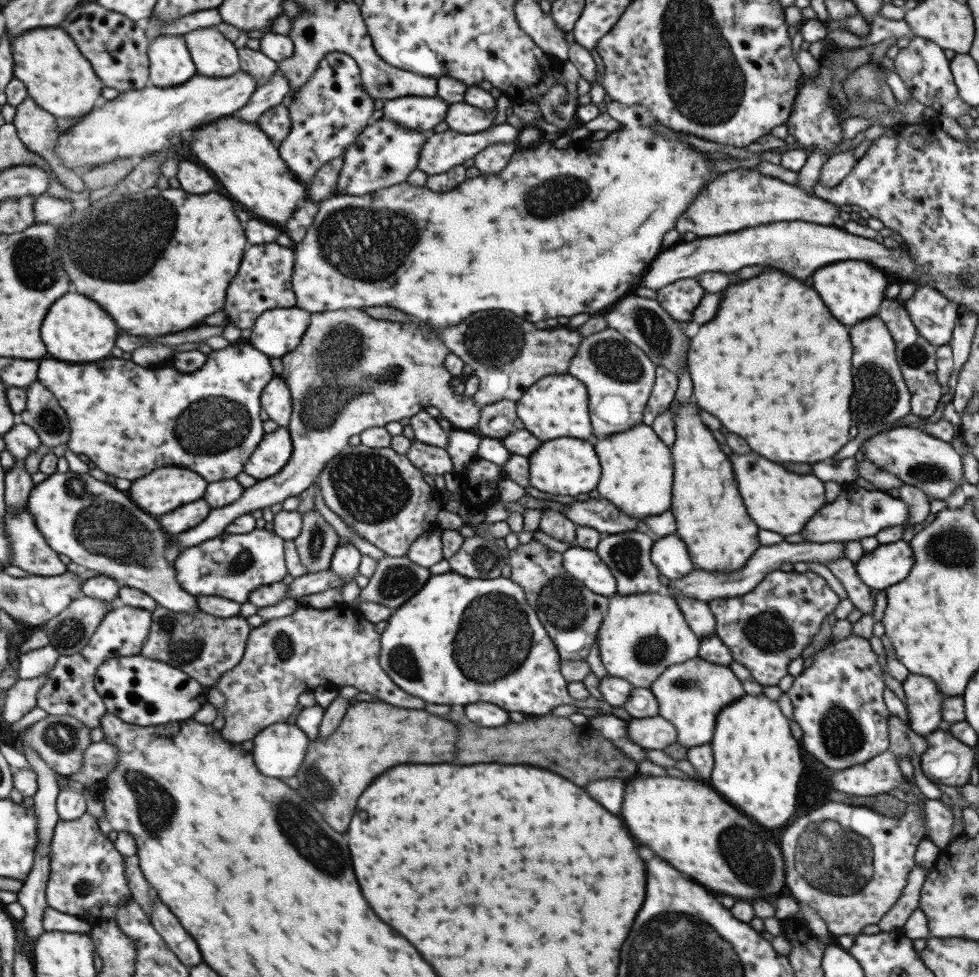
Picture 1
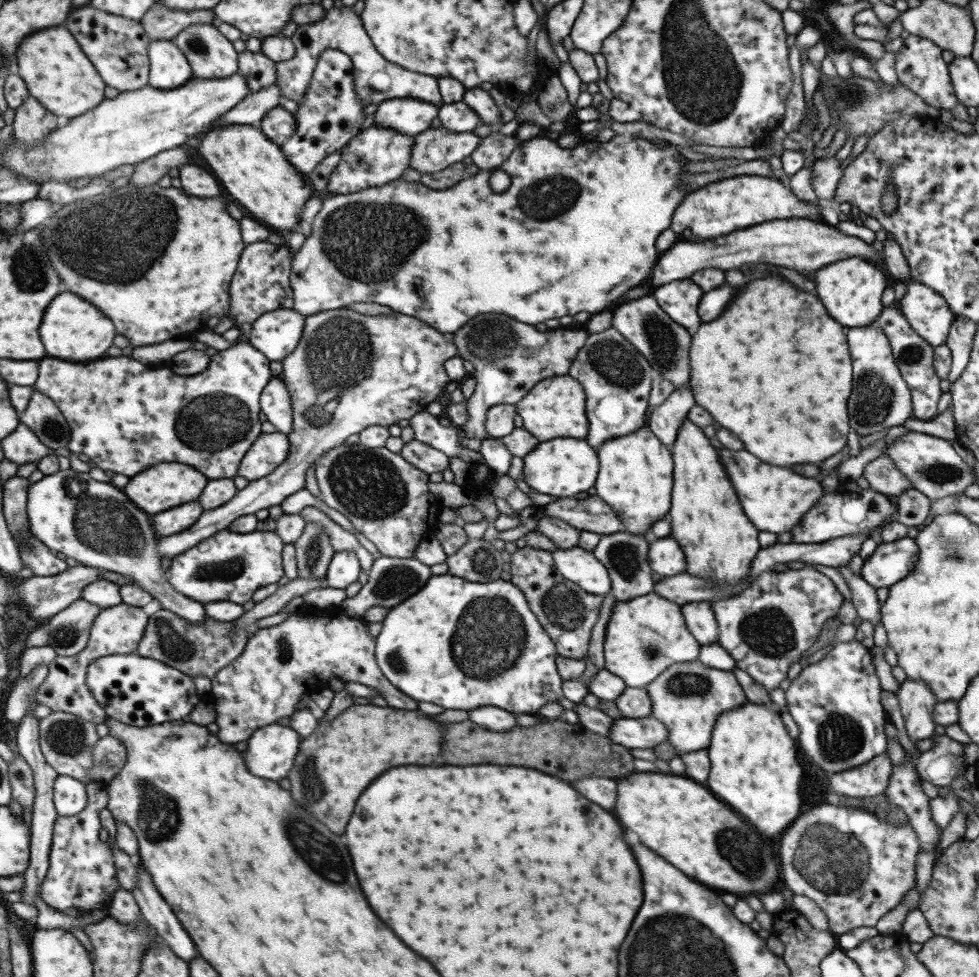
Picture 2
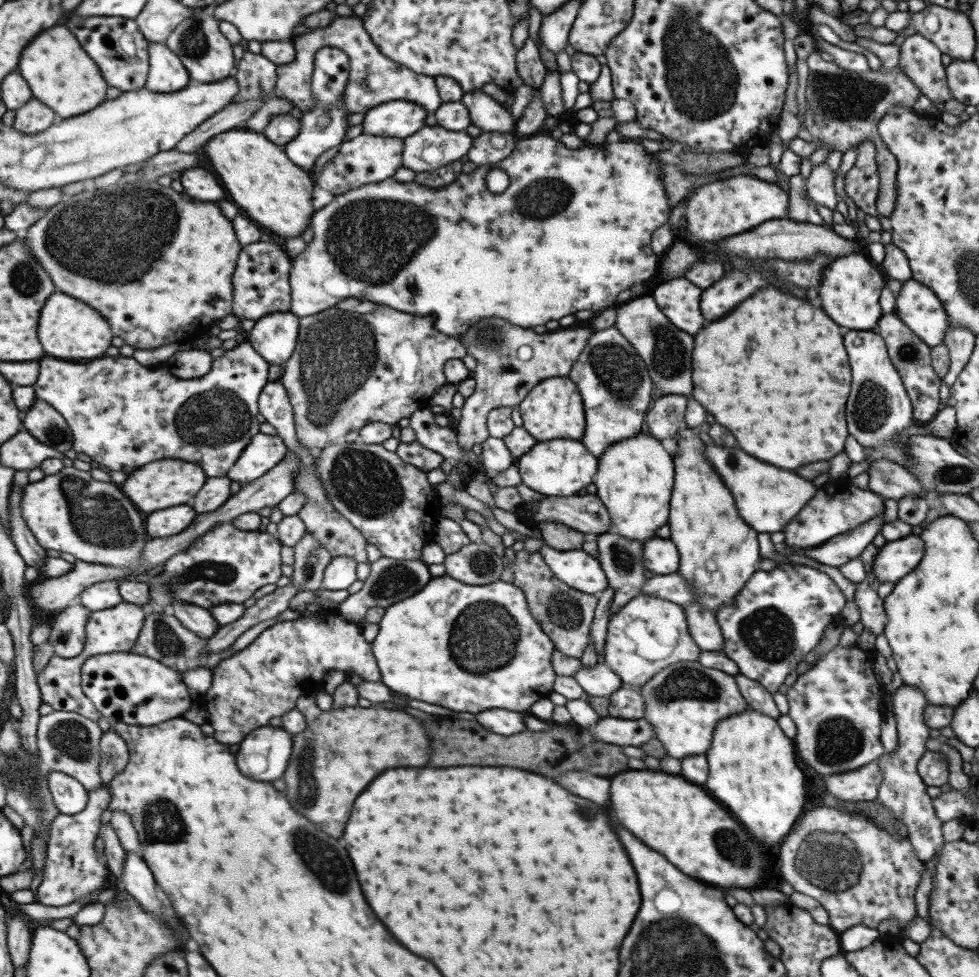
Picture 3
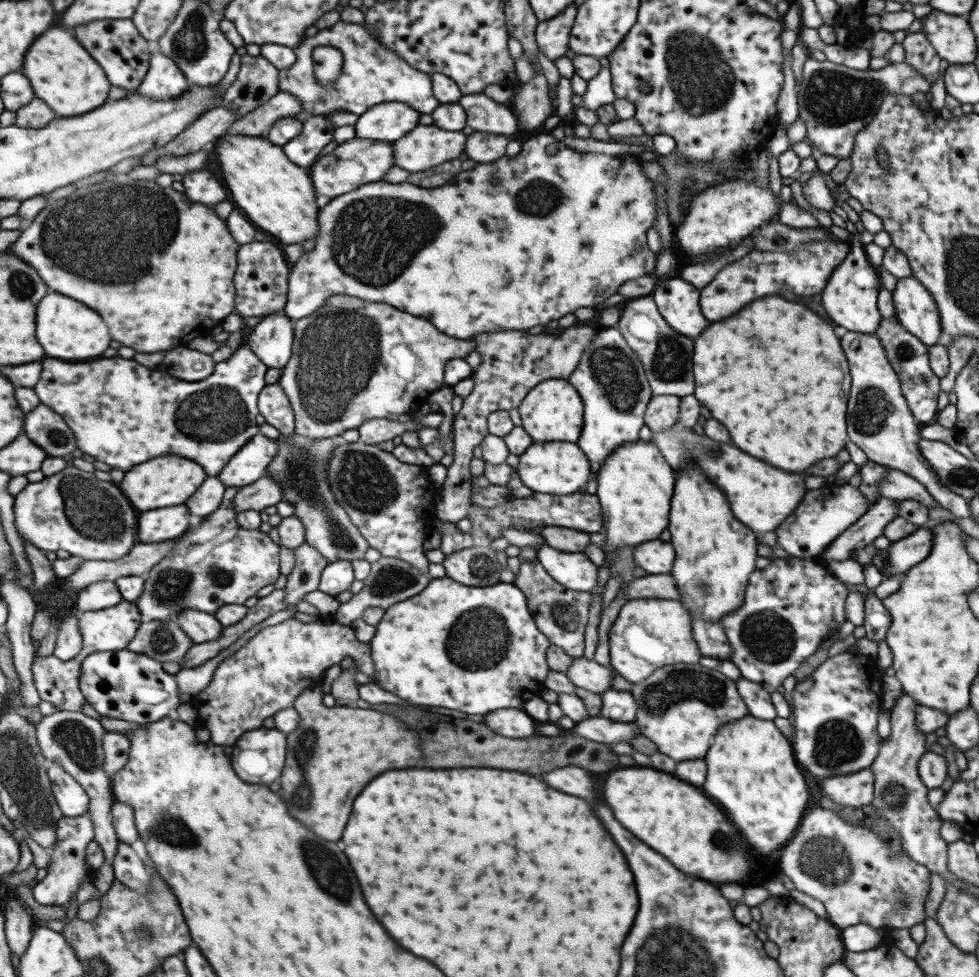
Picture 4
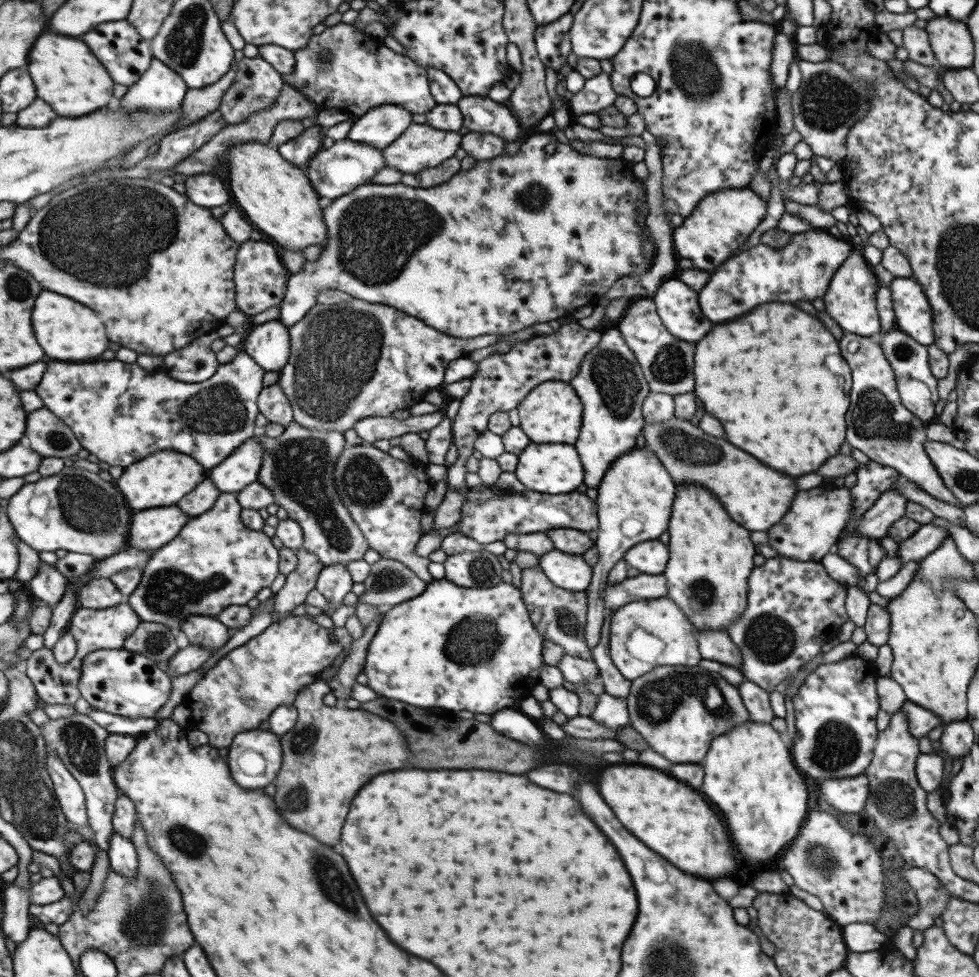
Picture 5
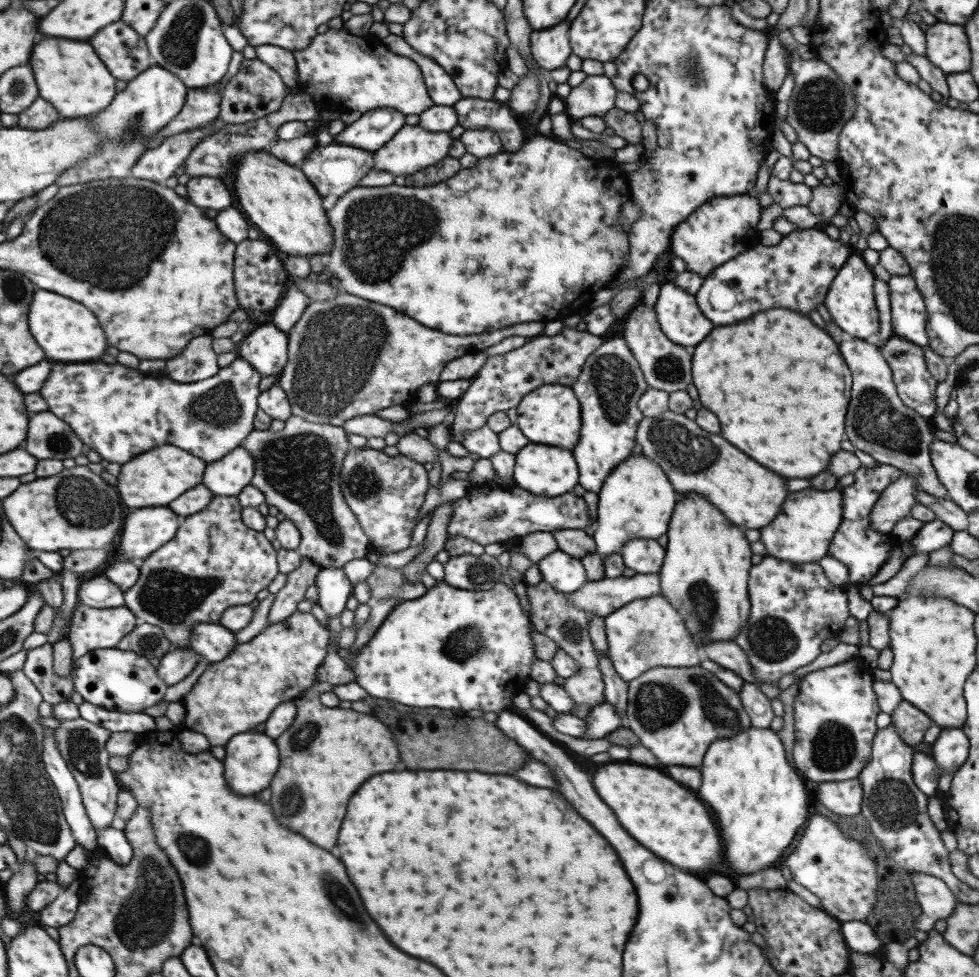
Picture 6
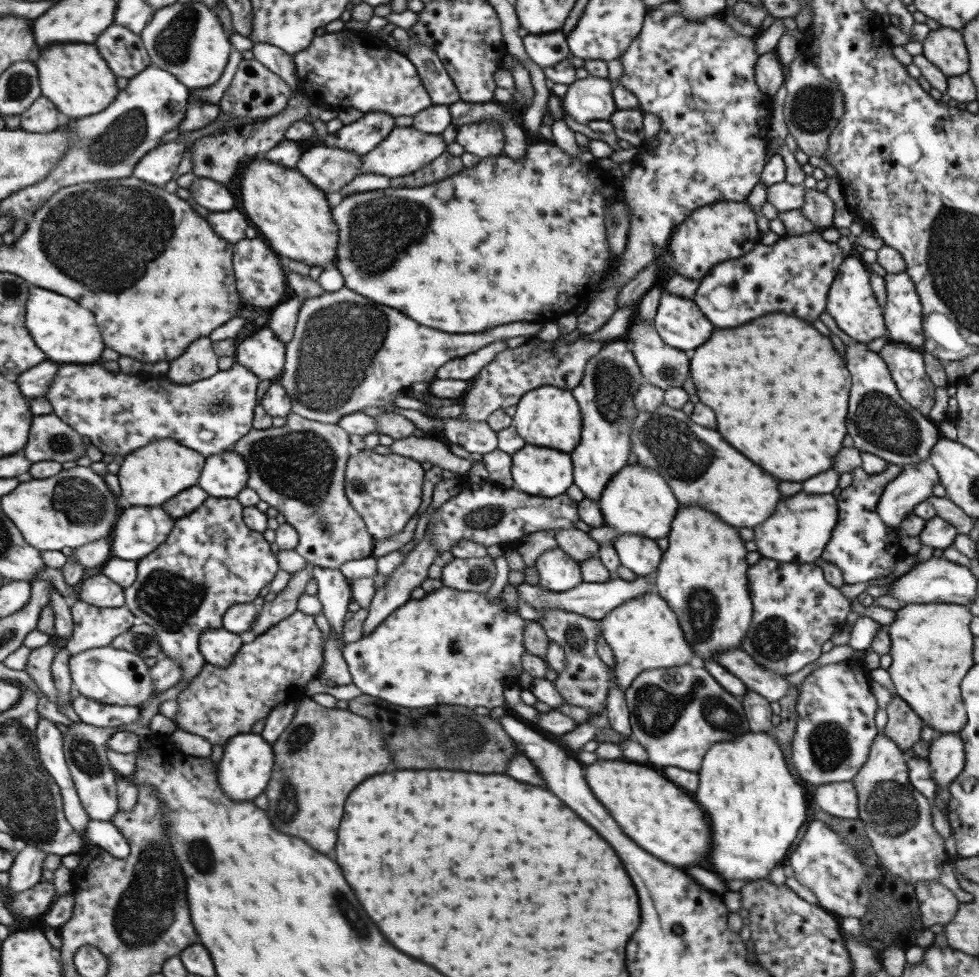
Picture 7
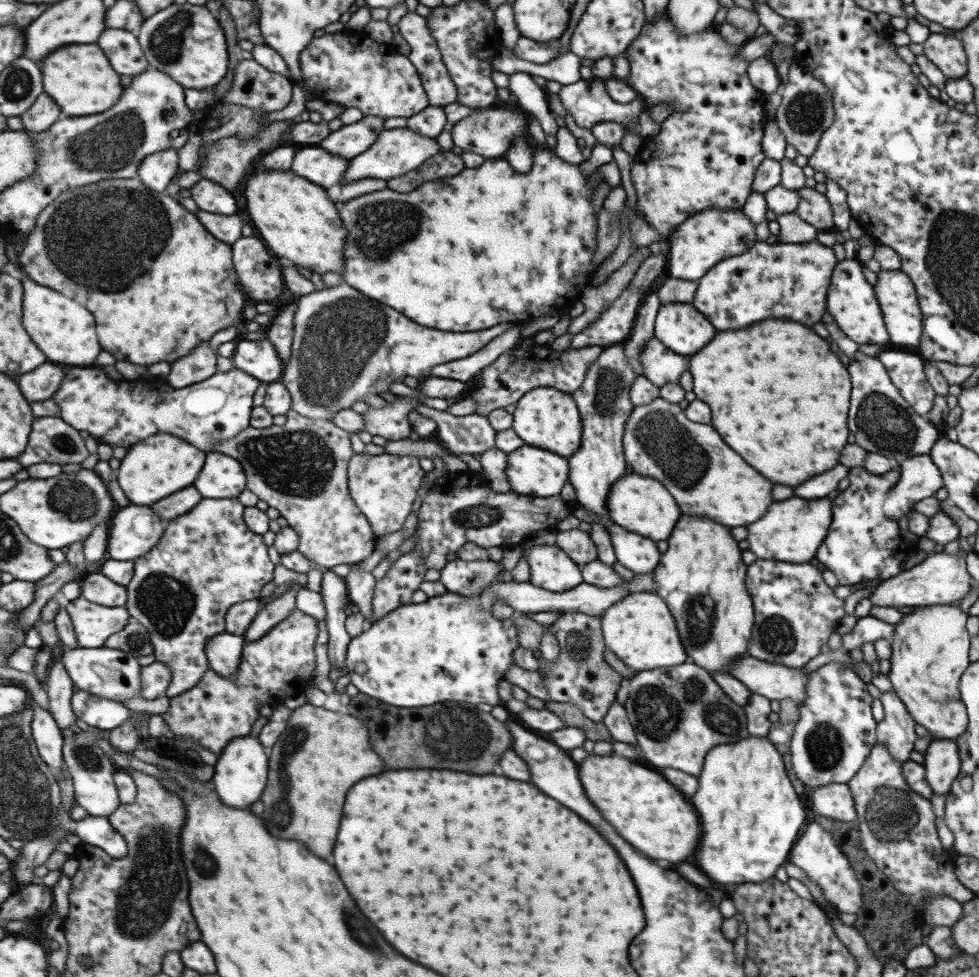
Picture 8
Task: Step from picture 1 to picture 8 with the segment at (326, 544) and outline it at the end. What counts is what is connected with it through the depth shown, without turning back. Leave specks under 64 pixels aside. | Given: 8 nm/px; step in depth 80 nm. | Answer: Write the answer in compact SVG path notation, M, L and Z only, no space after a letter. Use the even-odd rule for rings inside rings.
M292 581L291 588L285 590L280 596L267 602L261 610L257 611L257 615L253 618L249 627L243 634L244 642L253 642L259 640L275 627L275 624L281 622L295 608L295 593L302 587L297 581Z

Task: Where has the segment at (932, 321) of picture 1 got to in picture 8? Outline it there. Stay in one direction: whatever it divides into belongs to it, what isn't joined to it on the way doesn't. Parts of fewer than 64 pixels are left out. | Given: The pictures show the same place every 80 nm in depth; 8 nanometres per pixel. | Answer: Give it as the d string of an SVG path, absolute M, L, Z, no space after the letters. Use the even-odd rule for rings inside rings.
M880 270L877 272L877 282L873 290L883 316L883 322L888 332L891 346L916 346L923 329L922 314L917 302L916 292L909 277L899 270Z

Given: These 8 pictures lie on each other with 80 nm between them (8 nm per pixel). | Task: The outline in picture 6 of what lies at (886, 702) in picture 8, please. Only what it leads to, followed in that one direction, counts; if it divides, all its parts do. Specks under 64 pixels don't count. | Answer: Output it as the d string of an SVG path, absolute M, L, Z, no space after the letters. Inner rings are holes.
M902 700L889 716L893 732L911 746L922 742L923 734L931 726L931 719L906 700Z

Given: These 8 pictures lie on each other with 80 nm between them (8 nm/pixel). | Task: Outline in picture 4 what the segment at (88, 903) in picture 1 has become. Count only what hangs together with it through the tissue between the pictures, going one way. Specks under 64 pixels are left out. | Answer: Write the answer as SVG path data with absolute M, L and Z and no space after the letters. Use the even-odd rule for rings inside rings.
M89 811L67 818L62 816L55 823L54 843L51 847L51 856L46 867L47 874L39 882L34 882L31 892L33 900L43 906L66 905L69 898L75 895L79 884L88 878L92 882L93 872L85 868L85 847L92 841L93 831Z

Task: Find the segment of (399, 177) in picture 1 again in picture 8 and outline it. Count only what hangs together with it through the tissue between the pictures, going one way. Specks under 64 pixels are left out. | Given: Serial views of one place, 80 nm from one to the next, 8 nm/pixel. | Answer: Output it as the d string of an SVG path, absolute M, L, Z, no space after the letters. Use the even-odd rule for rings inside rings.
M299 145L293 155L289 172L320 188L331 188L341 181L347 160L323 152L317 146Z

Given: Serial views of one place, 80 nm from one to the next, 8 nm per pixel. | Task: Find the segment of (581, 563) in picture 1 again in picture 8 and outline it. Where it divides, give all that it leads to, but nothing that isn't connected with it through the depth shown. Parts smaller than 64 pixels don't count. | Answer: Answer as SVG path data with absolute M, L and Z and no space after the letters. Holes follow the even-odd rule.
M533 544L530 548L523 548L523 557L527 559L530 570L528 581L538 588L559 593L570 590L584 581L580 567L556 545Z

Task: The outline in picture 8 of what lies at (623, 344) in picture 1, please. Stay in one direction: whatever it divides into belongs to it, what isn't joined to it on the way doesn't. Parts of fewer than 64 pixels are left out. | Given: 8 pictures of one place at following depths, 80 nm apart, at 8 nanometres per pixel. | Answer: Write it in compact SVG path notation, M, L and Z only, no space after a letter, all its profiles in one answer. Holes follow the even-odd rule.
M615 343L602 349L591 368L587 367L581 386L570 393L582 424L579 448L566 458L568 482L577 492L577 502L572 502L572 506L583 506L609 520L605 510L607 493L611 484L625 473L622 438L625 423L634 407L630 403L629 389L635 377L635 371L627 364L622 343Z

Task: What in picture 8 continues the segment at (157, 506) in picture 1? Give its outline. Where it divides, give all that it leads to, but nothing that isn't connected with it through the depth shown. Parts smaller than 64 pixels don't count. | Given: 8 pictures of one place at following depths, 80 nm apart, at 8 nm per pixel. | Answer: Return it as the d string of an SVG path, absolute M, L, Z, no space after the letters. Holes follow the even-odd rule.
M161 432L161 434L149 436L145 440L145 446L141 440L133 448L127 450L125 458L120 460L121 464L116 470L116 480L123 494L127 496L129 504L147 507L185 486L191 486L197 472L203 466L205 455L205 452L185 442L182 438Z

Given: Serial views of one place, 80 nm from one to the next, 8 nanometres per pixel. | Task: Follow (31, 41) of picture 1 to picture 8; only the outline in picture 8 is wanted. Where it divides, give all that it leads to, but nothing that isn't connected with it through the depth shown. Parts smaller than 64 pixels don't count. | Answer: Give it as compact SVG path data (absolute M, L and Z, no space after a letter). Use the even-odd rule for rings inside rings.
M73 44L57 48L55 52L51 52L51 56L45 56L41 60L39 68L43 92L49 94L59 110L67 116L87 116L103 112L111 108L123 92L119 76L111 70L107 58L95 44Z

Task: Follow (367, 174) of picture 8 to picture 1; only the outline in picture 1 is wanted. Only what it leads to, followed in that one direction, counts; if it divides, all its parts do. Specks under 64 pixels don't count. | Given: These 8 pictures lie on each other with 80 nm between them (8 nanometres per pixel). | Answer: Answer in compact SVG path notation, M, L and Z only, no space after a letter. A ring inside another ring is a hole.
M497 124L497 126L492 126L489 129L483 130L481 132L475 132L475 134L457 134L455 131L446 130L435 134L427 132L425 136L425 143L419 151L419 158L416 170L423 172L425 175L435 175L447 172L449 168L454 166L459 166L463 164L463 161L473 158L475 154L483 149L487 149L489 145L495 143L515 143L518 136L517 128L509 126L509 124Z

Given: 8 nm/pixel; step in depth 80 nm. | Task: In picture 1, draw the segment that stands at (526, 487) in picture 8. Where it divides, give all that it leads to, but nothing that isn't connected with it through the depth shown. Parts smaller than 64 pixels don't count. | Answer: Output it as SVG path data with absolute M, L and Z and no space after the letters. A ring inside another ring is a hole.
M563 437L547 440L528 456L528 473L530 486L547 496L559 494L559 496L577 496L587 494L595 488L599 480L599 462L593 446L585 440L573 440Z

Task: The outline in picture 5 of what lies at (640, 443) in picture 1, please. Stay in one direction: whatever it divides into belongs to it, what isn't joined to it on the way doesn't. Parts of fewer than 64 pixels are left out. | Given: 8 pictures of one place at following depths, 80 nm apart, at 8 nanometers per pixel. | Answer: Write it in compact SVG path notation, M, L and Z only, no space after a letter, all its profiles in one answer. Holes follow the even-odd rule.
M633 447L623 452L621 456L615 457L603 474L597 486L597 500L595 500L598 527L594 547L597 549L598 559L592 566L591 580L585 591L584 641L590 650L599 642L604 614L601 594L603 594L608 572L618 560L622 559L624 552L630 546L645 540L655 540L666 531L675 486L676 484L655 453L645 447Z

